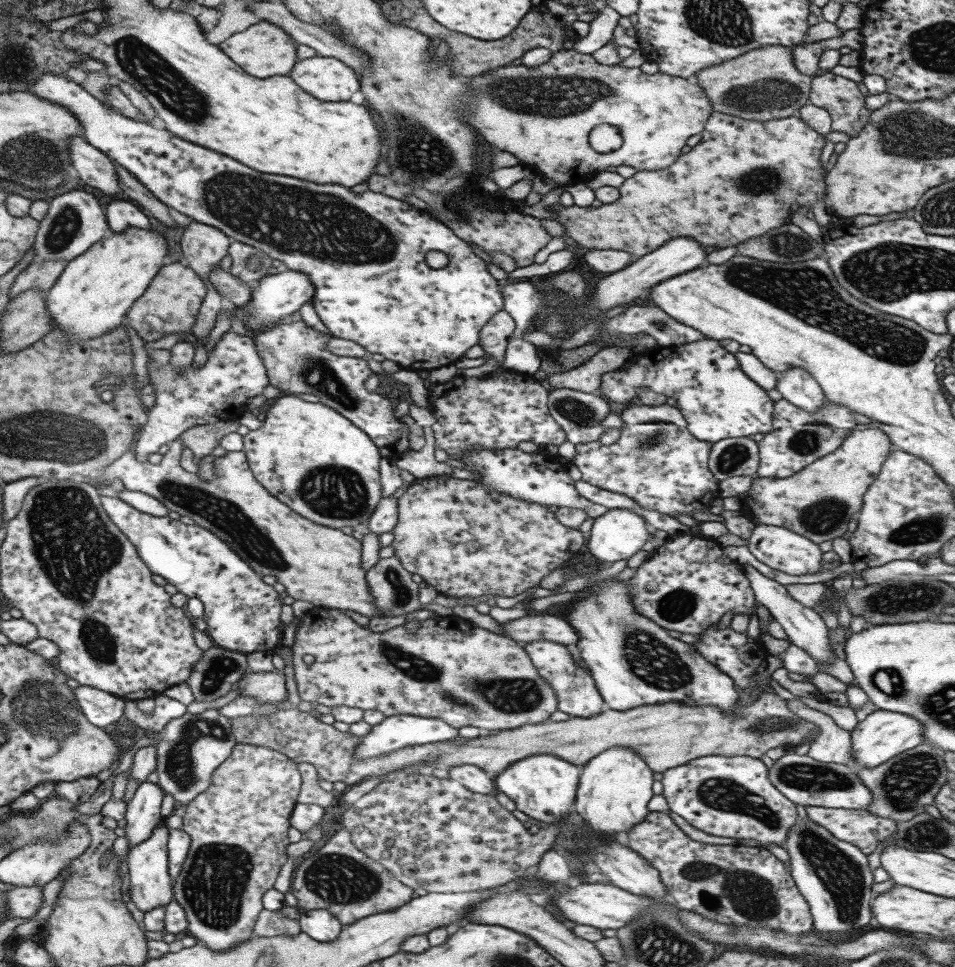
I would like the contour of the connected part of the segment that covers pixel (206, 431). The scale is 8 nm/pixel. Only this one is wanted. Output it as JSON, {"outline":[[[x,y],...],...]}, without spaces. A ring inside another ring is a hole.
{"outline":[[[219,421],[216,423],[198,425],[186,430],[179,437],[185,448],[194,453],[195,460],[211,455],[215,448],[221,446],[223,436],[237,432],[239,423],[233,421]]]}

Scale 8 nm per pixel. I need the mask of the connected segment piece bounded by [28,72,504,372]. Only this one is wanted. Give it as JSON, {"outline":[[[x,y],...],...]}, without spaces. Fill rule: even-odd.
{"outline":[[[46,72],[46,74],[42,74],[42,78],[38,78],[28,88],[28,91],[34,93],[34,95],[38,95],[38,97],[42,97],[42,99],[68,107],[74,113],[76,120],[82,123],[82,128],[84,129],[83,138],[88,141],[88,144],[101,150],[114,162],[120,164],[122,168],[126,168],[130,174],[136,176],[137,182],[141,183],[146,189],[149,189],[160,202],[172,206],[174,210],[190,216],[196,222],[214,226],[214,228],[221,230],[234,241],[262,250],[270,258],[284,262],[290,270],[304,272],[310,278],[310,282],[314,284],[314,296],[310,302],[314,305],[316,314],[318,314],[320,320],[326,325],[331,337],[357,342],[364,349],[368,350],[368,352],[372,354],[383,354],[384,358],[393,360],[404,369],[417,372],[429,372],[431,369],[441,366],[454,365],[460,358],[464,357],[466,350],[472,348],[472,346],[476,346],[478,341],[480,341],[480,329],[482,329],[482,326],[494,314],[504,308],[503,296],[500,292],[498,281],[488,271],[487,262],[480,258],[480,256],[477,256],[470,245],[466,244],[462,238],[458,238],[446,224],[439,221],[428,210],[422,211],[420,209],[414,209],[405,201],[388,197],[385,194],[378,194],[372,192],[372,190],[367,190],[364,194],[354,194],[354,192],[350,192],[344,186],[330,186],[330,184],[318,186],[318,184],[302,182],[302,180],[296,180],[296,178],[282,178],[282,176],[272,176],[272,174],[260,174],[256,170],[250,170],[248,166],[242,166],[240,162],[234,162],[232,158],[226,158],[224,154],[206,150],[202,146],[194,146],[192,142],[186,142],[186,140],[178,138],[178,136],[172,134],[169,130],[157,129],[146,122],[132,120],[132,118],[126,118],[126,116],[118,113],[116,110],[110,110],[98,98],[94,98],[92,94],[88,94],[80,84],[72,81],[72,79],[64,74]],[[430,250],[444,252],[448,257],[448,264],[444,268],[440,268],[440,270],[428,268],[428,264],[426,264],[424,258],[426,258],[426,252]]]}

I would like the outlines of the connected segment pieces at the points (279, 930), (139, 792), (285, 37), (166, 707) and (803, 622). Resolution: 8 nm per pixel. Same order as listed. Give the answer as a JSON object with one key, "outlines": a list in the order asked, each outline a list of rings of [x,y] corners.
{"outlines":[[[[262,910],[256,920],[254,937],[298,936],[301,934],[299,920],[290,920],[280,911]]],[[[144,781],[137,788],[134,797],[127,802],[125,819],[121,823],[128,840],[128,850],[148,840],[154,826],[164,822],[160,813],[165,793],[156,783]]],[[[262,20],[242,32],[232,34],[219,45],[219,48],[234,64],[238,64],[242,70],[256,78],[283,77],[292,70],[298,60],[294,40],[287,32],[278,28],[276,24]]],[[[163,694],[155,697],[155,707],[152,713],[142,713],[138,710],[136,701],[132,699],[126,701],[124,710],[124,716],[134,722],[136,726],[140,726],[146,733],[150,731],[161,733],[170,720],[180,718],[188,712],[186,705]]],[[[744,564],[743,568],[758,604],[763,604],[770,611],[773,618],[782,625],[788,636],[788,641],[794,646],[800,646],[804,652],[808,652],[811,658],[822,667],[830,667],[835,662],[835,656],[832,645],[828,641],[830,640],[830,637],[828,637],[829,628],[826,627],[820,614],[814,611],[812,607],[806,607],[794,600],[784,585],[764,576],[752,565]]]]}

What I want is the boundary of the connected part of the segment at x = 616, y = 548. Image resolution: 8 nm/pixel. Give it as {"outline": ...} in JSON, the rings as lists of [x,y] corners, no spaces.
{"outline":[[[609,509],[593,523],[587,546],[596,560],[618,562],[641,550],[651,533],[650,526],[634,512]]]}

